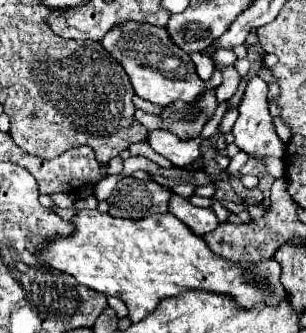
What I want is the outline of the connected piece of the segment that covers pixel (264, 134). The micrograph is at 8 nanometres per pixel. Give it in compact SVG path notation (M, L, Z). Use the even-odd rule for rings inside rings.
M258 75L252 77L246 85L246 91L244 91L244 97L242 97L242 103L238 105L238 111L240 111L240 117L236 119L234 123L234 129L232 129L232 135L234 135L234 143L250 153L252 157L260 159L264 155L274 155L274 157L284 157L286 153L286 145L280 141L280 137L276 135L274 131L274 125L272 125L272 115L268 111L268 83L264 79L260 79Z

